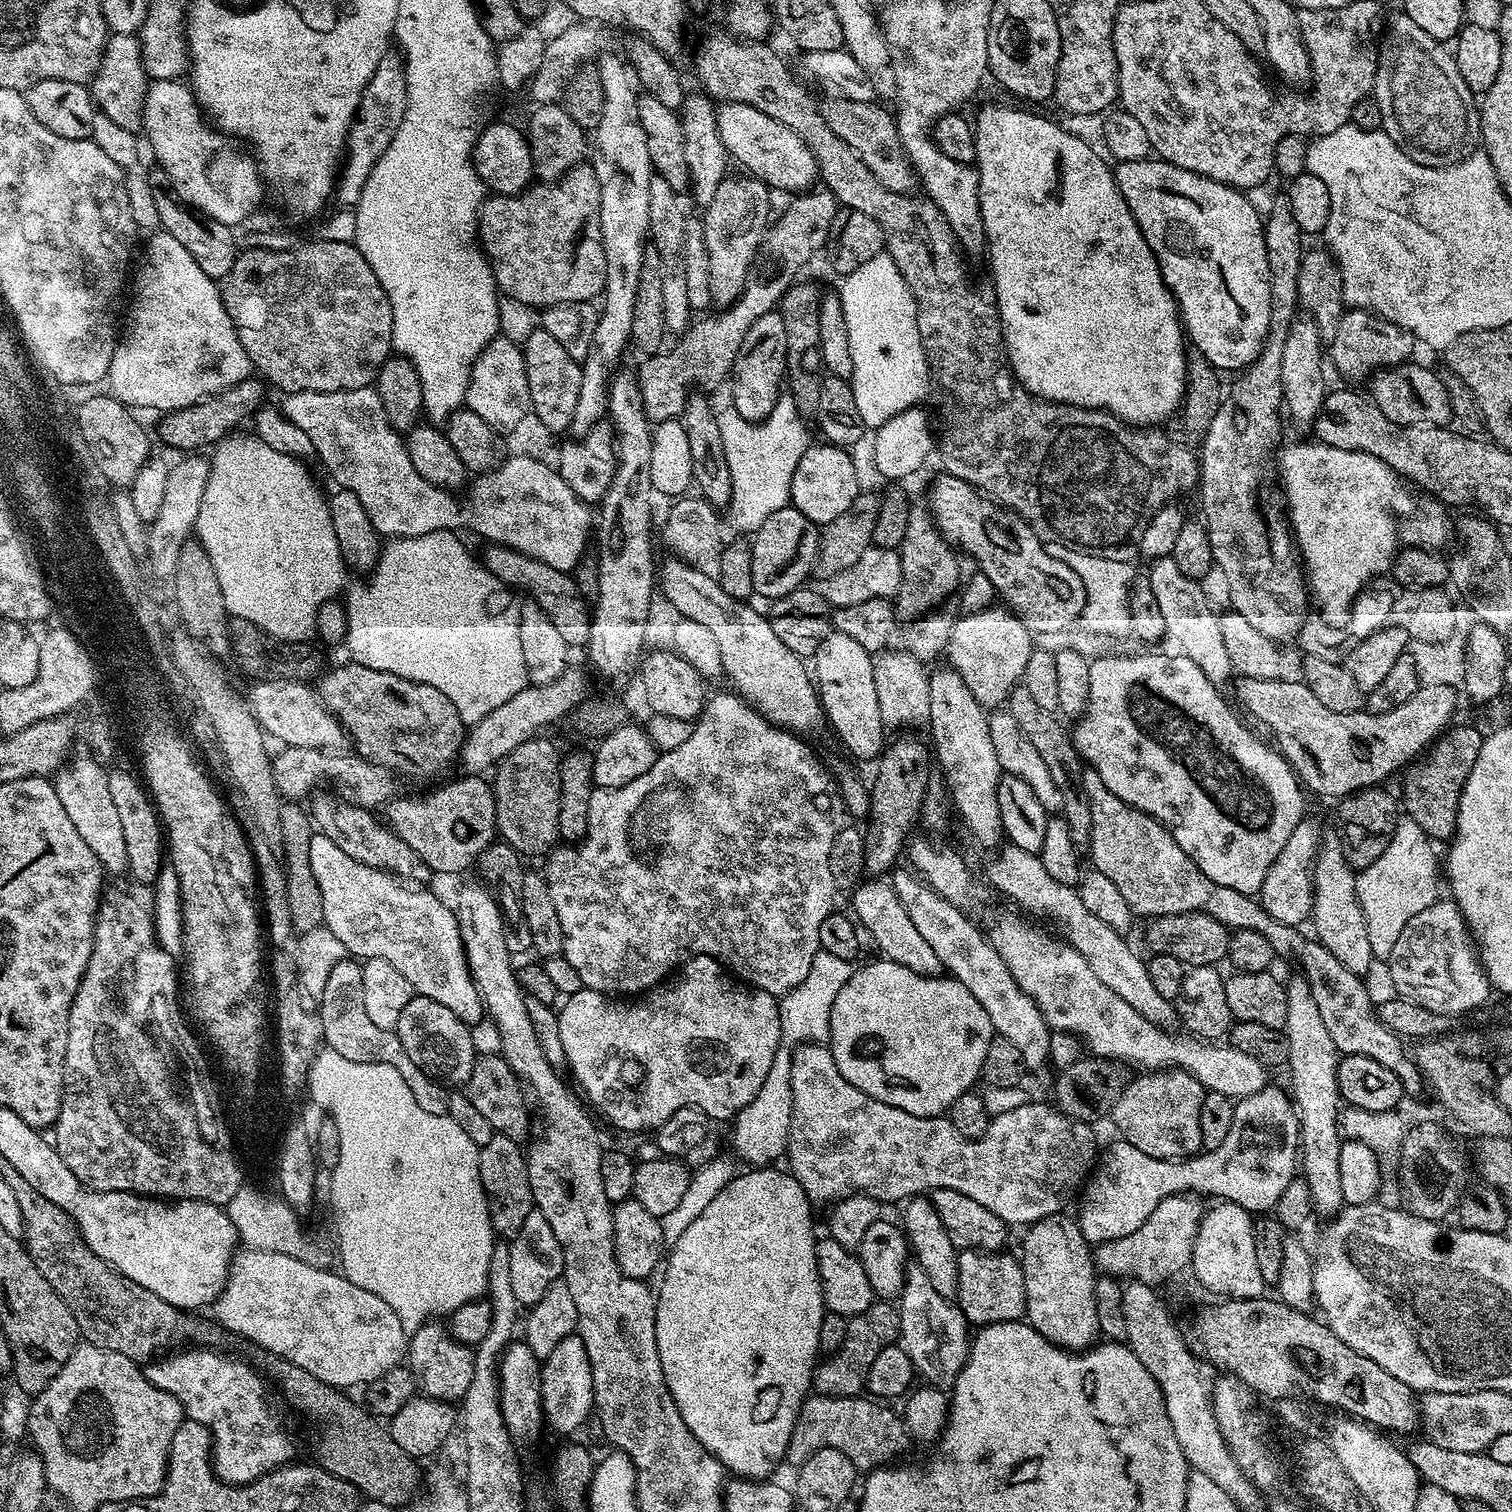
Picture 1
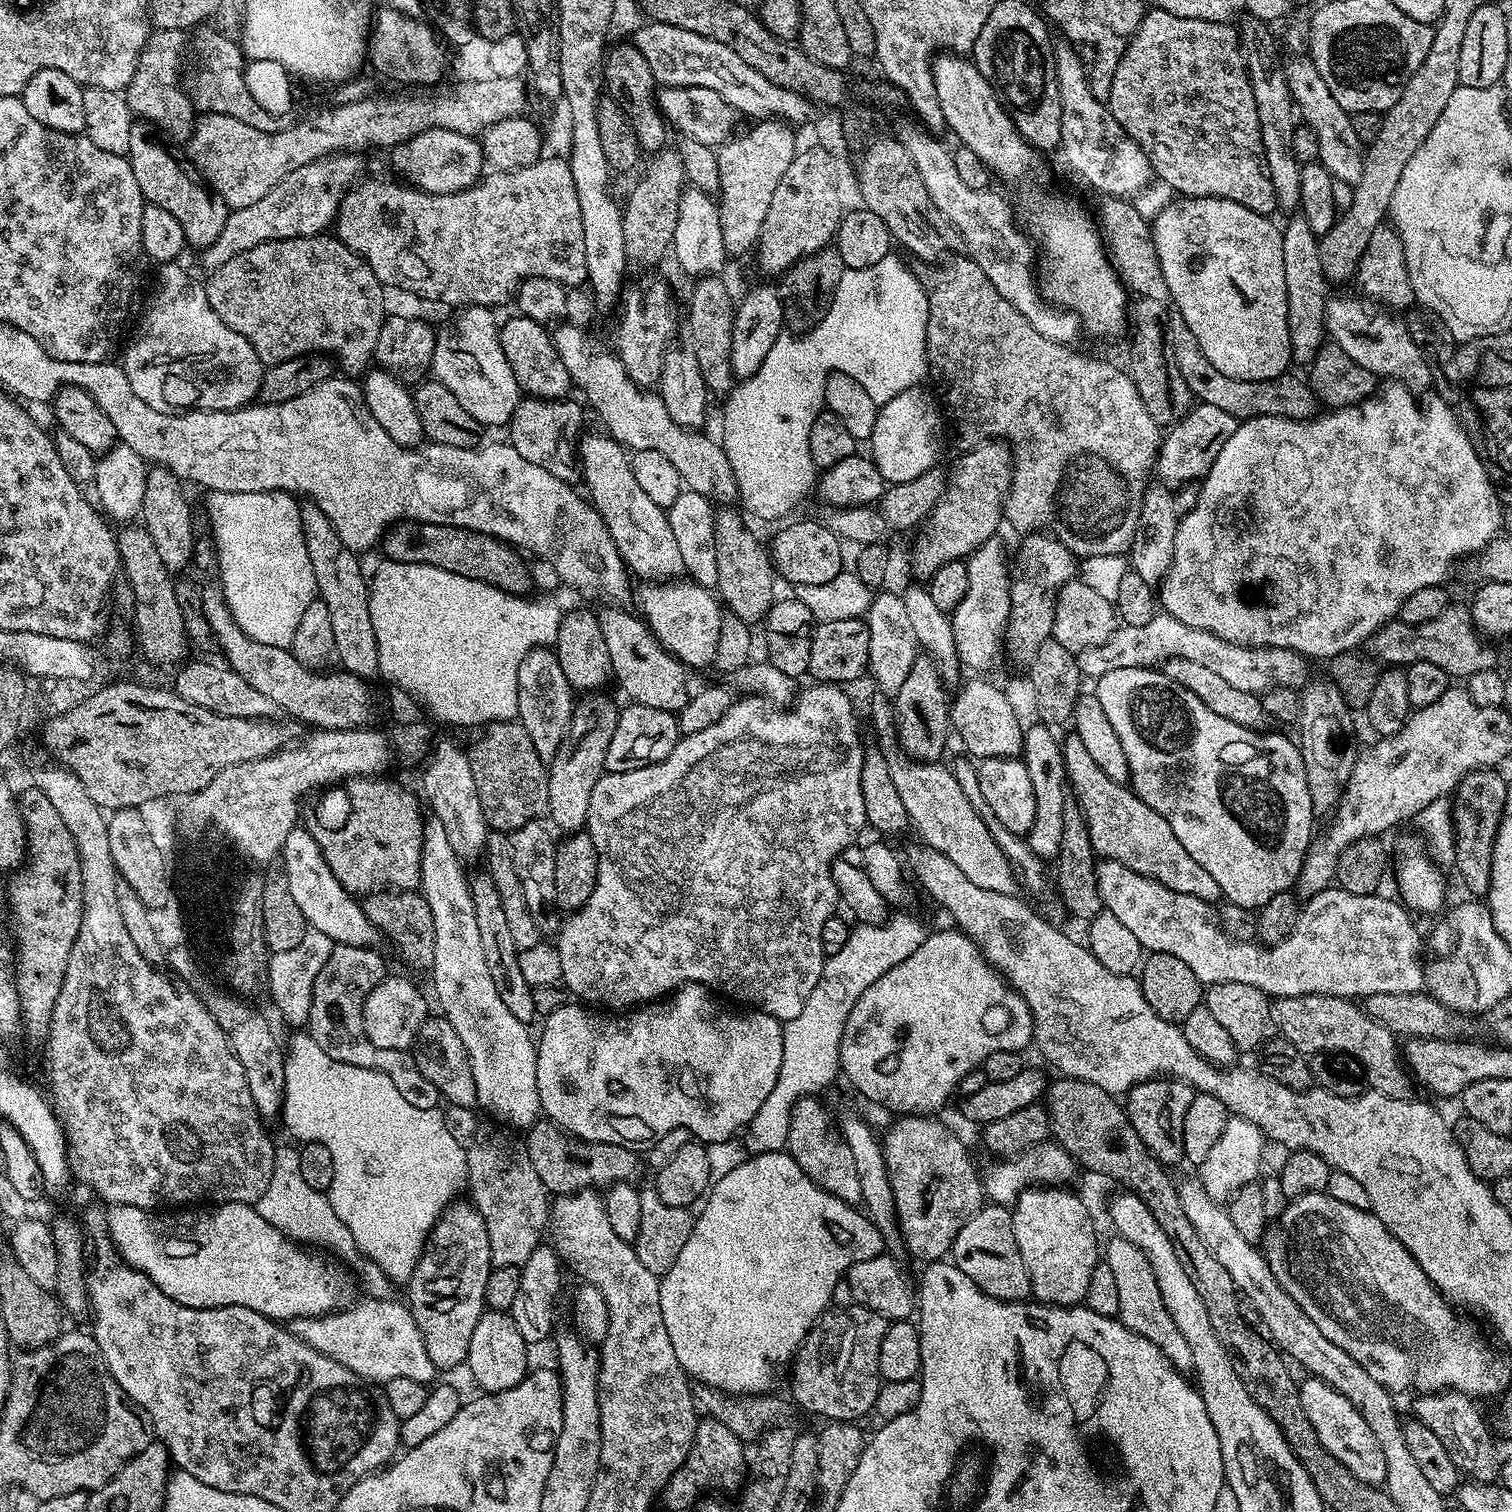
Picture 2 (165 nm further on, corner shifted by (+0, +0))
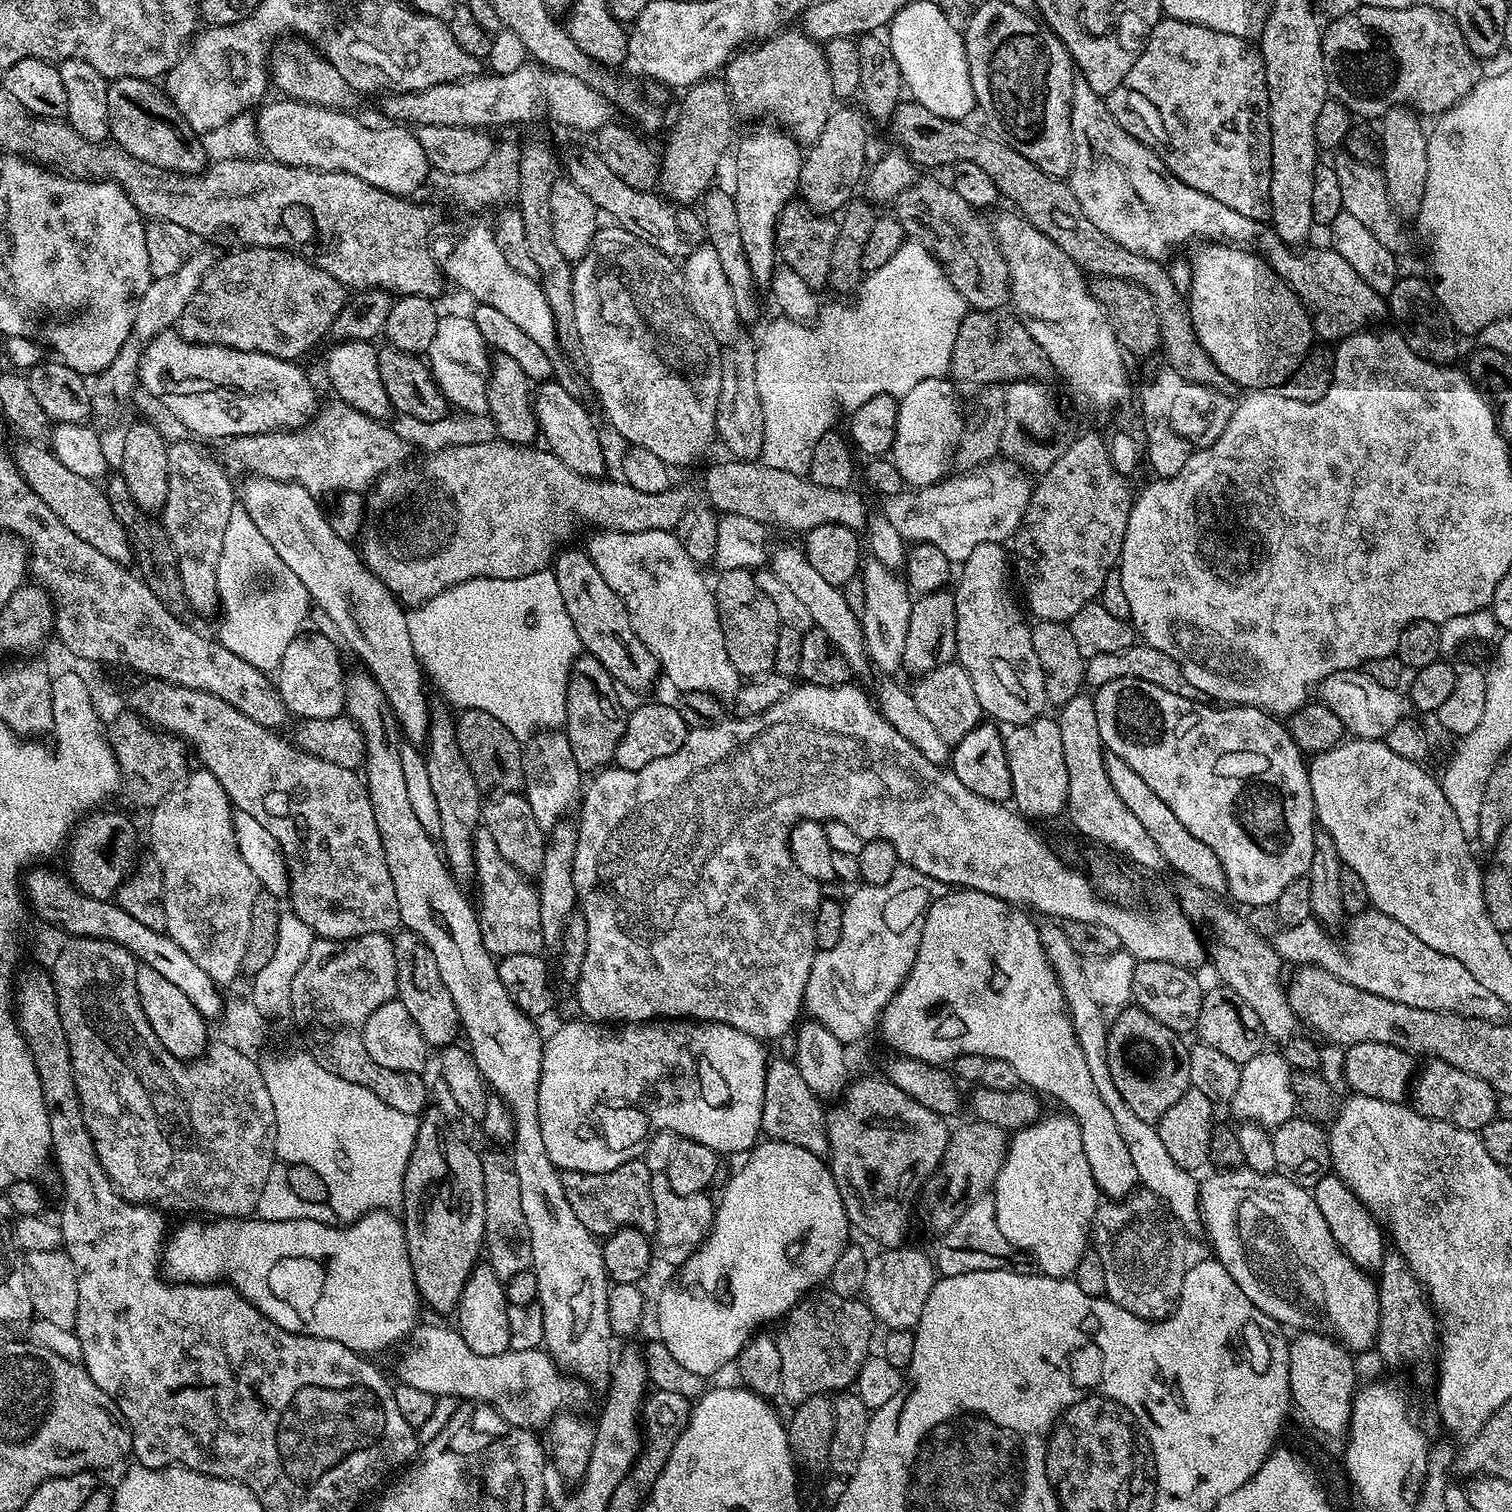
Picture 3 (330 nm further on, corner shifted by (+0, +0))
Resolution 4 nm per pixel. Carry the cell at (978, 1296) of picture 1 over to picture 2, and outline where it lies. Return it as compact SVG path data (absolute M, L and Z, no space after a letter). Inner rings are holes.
M985 1203L969 1218L966 1226L958 1230L958 1238L954 1238L950 1260L978 1290L996 1300L1024 1302L1032 1296L1030 1274L1026 1274L1026 1262L1018 1254L1018 1242L1014 1242L1012 1213L1003 1204Z

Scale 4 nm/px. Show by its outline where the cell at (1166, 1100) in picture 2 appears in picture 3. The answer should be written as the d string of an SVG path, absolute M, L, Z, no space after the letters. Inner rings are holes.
M1128 1006L1117 1011L1115 1016L1116 1021L1111 1021L1108 1030L1108 1047L1112 1050L1124 1048L1124 1056L1117 1060L1115 1057L1112 1076L1120 1086L1122 1098L1132 1107L1134 1114L1138 1114L1138 1118L1159 1121L1160 1116L1166 1114L1166 1110L1170 1110L1170 1106L1174 1106L1174 1102L1178 1102L1178 1098L1182 1098L1190 1086L1189 1045L1180 1041L1183 1040L1181 1033L1170 1030L1170 1026L1162 1026L1158 1018L1150 1018L1150 1014L1141 1008Z

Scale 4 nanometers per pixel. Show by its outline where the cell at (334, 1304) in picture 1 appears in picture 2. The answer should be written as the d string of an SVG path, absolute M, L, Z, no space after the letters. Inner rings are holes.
M361 1299L326 1316L299 1317L291 1321L290 1331L314 1346L314 1350L354 1370L363 1380L382 1386L390 1378L414 1378L414 1382L431 1385L437 1379L438 1369L430 1362L430 1354L426 1354L426 1342L422 1342L412 1309L401 1301Z

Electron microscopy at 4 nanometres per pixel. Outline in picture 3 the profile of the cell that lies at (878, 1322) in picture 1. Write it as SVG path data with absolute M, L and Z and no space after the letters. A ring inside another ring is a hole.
M831 1290L824 1291L816 1294L821 1294L821 1296L813 1295L811 1298L805 1298L795 1308L790 1309L779 1325L779 1327L781 1326L780 1332L775 1333L778 1355L782 1358L780 1396L788 1399L789 1405L792 1406L806 1402L806 1398L811 1396L839 1394L851 1389L856 1383L862 1366L873 1351L872 1324L874 1325L874 1317L867 1303L860 1298L852 1300L839 1297Z

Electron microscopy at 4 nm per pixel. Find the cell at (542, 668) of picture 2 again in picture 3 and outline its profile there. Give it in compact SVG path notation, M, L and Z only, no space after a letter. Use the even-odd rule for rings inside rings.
M541 730L527 741L522 748L524 754L524 787L523 796L530 802L530 810L534 810L534 820L538 826L551 830L569 815L568 811L577 807L582 796L582 770L578 762L574 762L574 754L570 750L568 734L563 730Z

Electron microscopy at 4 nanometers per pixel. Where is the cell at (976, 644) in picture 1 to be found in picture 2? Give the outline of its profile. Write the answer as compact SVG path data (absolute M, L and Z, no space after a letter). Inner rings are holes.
M1043 531L1033 532L1025 535L1024 540L1017 550L1016 564L1011 565L1011 584L1009 586L1009 619L1006 631L1006 652L1009 652L1021 666L1031 664L1034 654L1038 654L1038 646L1046 642L1052 635L1052 627L1056 621L1056 595L1060 592L1060 587L1066 582L1070 582L1077 575L1078 560L1073 556L1072 551L1062 542L1058 542L1056 537L1045 534Z

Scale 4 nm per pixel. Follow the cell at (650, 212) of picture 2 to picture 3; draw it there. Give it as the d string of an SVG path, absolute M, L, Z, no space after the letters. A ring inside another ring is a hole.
M720 78L699 80L698 83L690 85L683 96L684 101L680 104L676 125L664 144L664 156L662 152L658 160L658 192L660 196L675 204L692 206L713 187L715 180L712 179L720 168L720 159L733 143L734 113L732 100L728 97L728 85Z

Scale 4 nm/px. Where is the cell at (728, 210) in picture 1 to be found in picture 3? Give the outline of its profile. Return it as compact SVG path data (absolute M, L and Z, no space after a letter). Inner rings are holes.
M781 30L755 46L737 51L724 65L722 79L728 85L728 97L732 100L732 111L737 117L767 118L779 125L781 129L787 130L797 144L811 146L818 138L818 134L822 134L822 126L826 126L828 115L834 110L830 70L826 66L824 49L817 41L805 36L803 31L788 31Z

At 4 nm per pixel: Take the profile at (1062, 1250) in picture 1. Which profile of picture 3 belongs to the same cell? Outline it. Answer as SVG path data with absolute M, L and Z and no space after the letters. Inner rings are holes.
M1070 1114L1064 1116L1048 1116L1034 1124L1029 1124L1027 1128L1021 1128L1008 1141L1008 1156L1004 1160L1002 1170L998 1174L994 1185L994 1195L996 1198L996 1217L998 1218L998 1230L1006 1234L1006 1242L1015 1244L1017 1248L1028 1253L1036 1262L1037 1269L1045 1276L1059 1276L1068 1278L1075 1273L1078 1262L1082 1262L1082 1254L1090 1248L1090 1229L1092 1221L1096 1219L1096 1210L1102 1203L1102 1193L1099 1186L1094 1182L1094 1174L1090 1174L1090 1162L1086 1162L1086 1150L1082 1150L1082 1134L1078 1122Z

